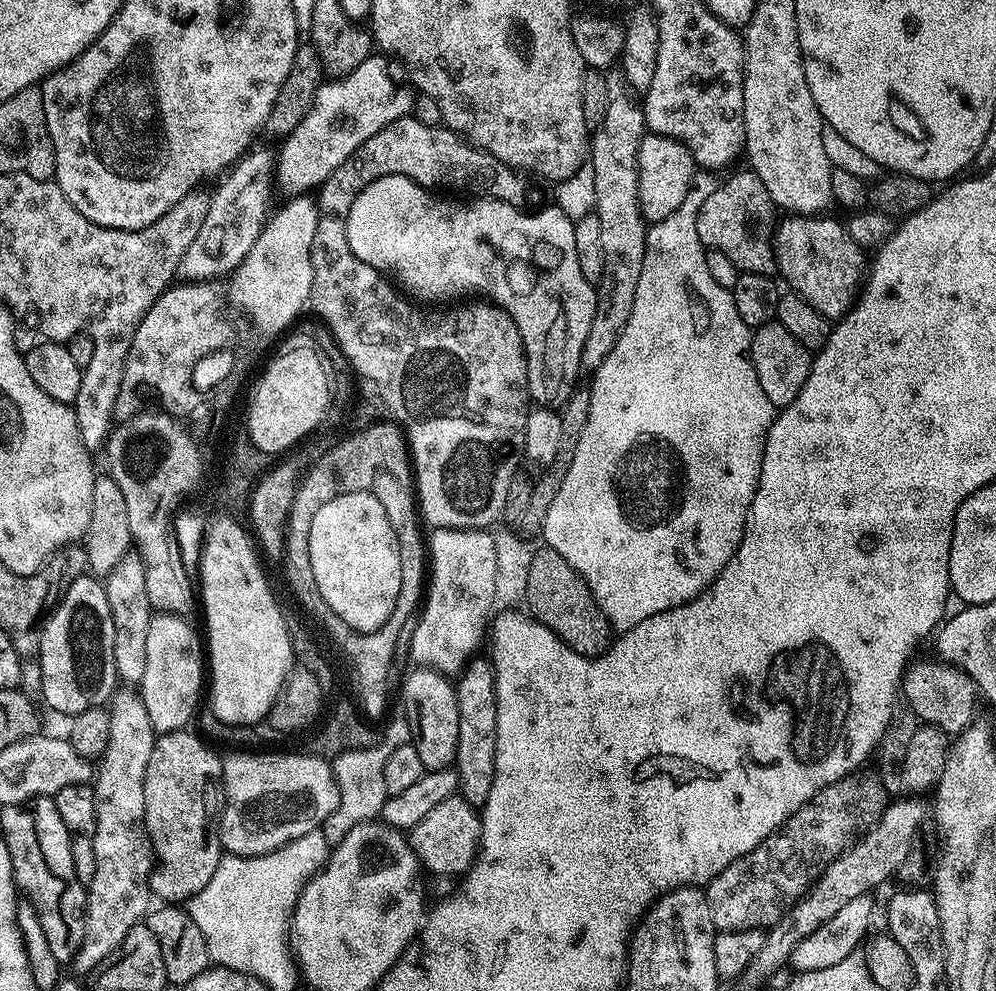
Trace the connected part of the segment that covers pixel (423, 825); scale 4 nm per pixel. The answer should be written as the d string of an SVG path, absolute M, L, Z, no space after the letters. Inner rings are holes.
M457 794L450 798L442 798L422 822L418 822L407 833L408 843L417 861L424 864L436 876L456 876L468 871L477 860L480 851L480 825L482 816L477 809L464 801L464 797Z

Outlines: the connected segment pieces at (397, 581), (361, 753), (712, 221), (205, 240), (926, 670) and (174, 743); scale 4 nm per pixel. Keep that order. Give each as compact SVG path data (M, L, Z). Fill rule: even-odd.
M351 492L323 505L311 523L309 552L314 581L330 610L356 632L381 628L402 586L400 547L382 502L370 492Z
M396 716L388 724L388 729L382 732L378 743L366 750L350 750L346 754L336 757L331 761L332 773L338 786L340 801L336 809L330 814L330 818L324 821L322 827L324 837L330 846L335 846L354 830L354 826L367 824L369 820L375 820L384 811L384 804L388 801L389 794L386 788L386 762L390 756L403 744L413 739L414 732L402 717Z
M751 170L740 172L728 181L717 183L714 194L702 203L702 208L696 212L696 238L704 243L705 249L722 251L733 262L740 272L753 272L763 276L775 277L776 266L776 226L778 223L778 209L770 198L766 186L756 173Z
M264 148L257 152L249 151L232 165L223 177L225 180L217 186L216 193L213 191L209 195L206 219L198 229L194 242L190 242L190 250L182 254L178 273L181 281L212 282L215 276L227 277L235 272L264 228L266 213L269 211L268 186L270 188L273 185L273 172L273 153L268 153Z
M913 659L904 670L904 679L902 681L902 696L908 699L908 704L912 707L914 715L924 724L932 724L935 728L941 728L942 731L949 734L959 734L973 723L972 714L976 710L976 696L978 700L978 689L976 683L968 677L965 672L957 668L951 662L945 662L943 659L936 660L916 660Z
M181 730L179 732L165 732L157 735L156 744L152 747L150 754L150 762L146 762L146 778L144 779L144 831L146 833L147 843L152 845L154 853L154 867L150 877L150 892L153 897L156 896L160 902L187 902L198 894L198 890L202 890L202 886L206 886L206 882L210 882L210 878L214 878L214 870L218 870L218 862L222 859L222 849L220 846L219 835L212 834L208 840L208 800L204 797L204 791L211 786L212 783L219 781L222 776L222 760L216 757L199 735L198 737L192 733L192 730Z

